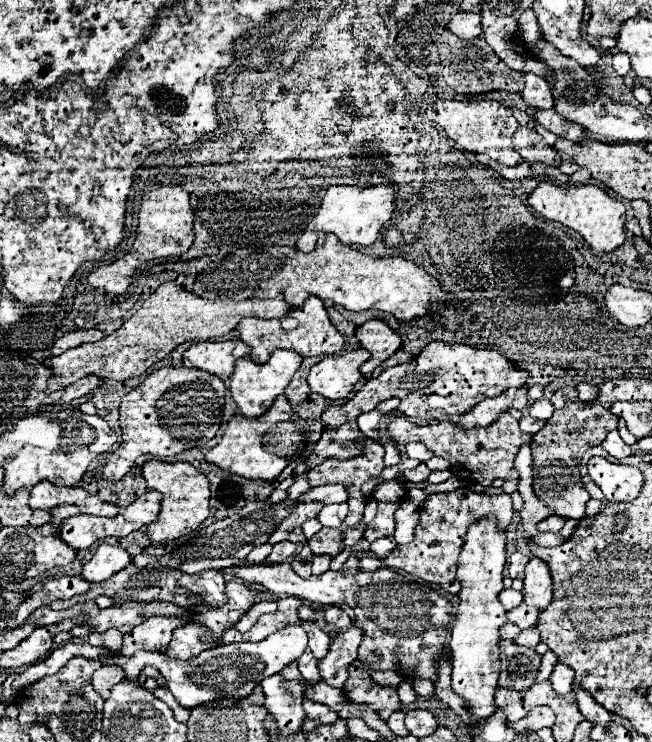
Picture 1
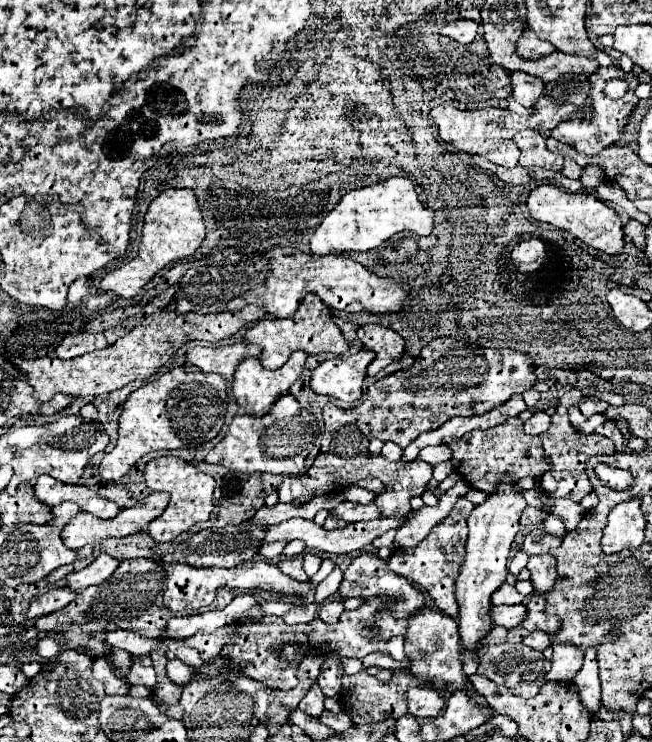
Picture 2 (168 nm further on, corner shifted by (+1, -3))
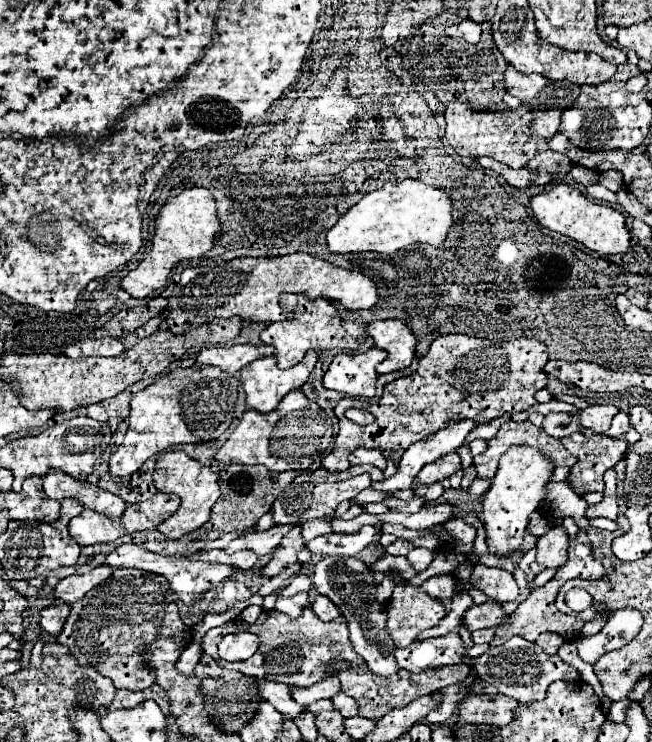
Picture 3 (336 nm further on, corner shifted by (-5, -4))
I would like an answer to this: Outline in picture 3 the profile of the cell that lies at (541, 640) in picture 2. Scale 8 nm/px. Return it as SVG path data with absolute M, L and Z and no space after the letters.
M543 632L543 634L539 634L539 638L537 638L537 644L539 644L547 654L555 654L563 642L565 642L563 636L553 634L553 632Z

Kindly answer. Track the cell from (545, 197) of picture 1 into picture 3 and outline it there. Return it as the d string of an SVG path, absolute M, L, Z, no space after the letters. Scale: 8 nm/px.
M557 184L551 190L533 196L529 206L541 226L545 226L557 234L569 236L569 238L585 244L591 252L597 252L601 256L627 252L631 246L631 234L625 226L623 212L587 198L581 190L577 190L569 184Z

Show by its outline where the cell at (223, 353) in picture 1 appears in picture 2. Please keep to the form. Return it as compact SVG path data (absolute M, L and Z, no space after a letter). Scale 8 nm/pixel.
M233 343L225 347L197 345L187 353L187 363L195 365L209 373L219 373L225 379L231 379L237 365L247 357L259 357L261 347L251 343Z

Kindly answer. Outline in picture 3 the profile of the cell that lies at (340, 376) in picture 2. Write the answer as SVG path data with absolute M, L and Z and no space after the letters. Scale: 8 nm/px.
M371 348L363 354L337 354L323 376L323 386L343 392L353 398L375 396L377 372L375 366L387 358L381 348Z

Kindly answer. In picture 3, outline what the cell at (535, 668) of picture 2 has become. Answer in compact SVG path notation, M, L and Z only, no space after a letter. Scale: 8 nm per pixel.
M511 638L503 642L501 646L489 648L483 656L473 658L471 674L463 684L447 686L443 688L443 704L439 708L433 708L425 718L429 724L443 724L451 714L453 706L459 704L465 696L465 692L475 692L475 694L505 694L509 698L519 700L521 704L531 704L535 700L543 700L549 684L557 680L579 680L579 672L567 666L561 658L545 654L535 642L527 642L523 638Z

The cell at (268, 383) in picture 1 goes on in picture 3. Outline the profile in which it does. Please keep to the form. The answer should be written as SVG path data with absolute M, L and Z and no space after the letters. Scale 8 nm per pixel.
M309 350L309 352L305 354L305 358L303 358L297 366L293 366L293 368L289 368L289 370L277 368L277 362L275 362L273 356L271 356L271 358L257 358L255 362L251 362L249 366L245 366L245 368L241 370L241 382L243 382L245 394L247 394L247 406L253 408L253 410L259 410L259 412L263 412L263 414L275 410L277 404L281 402L281 398L283 398L285 394L289 394L291 390L301 388L301 386L307 382L311 370L315 368L315 362L317 362L317 352L315 352L315 350Z

